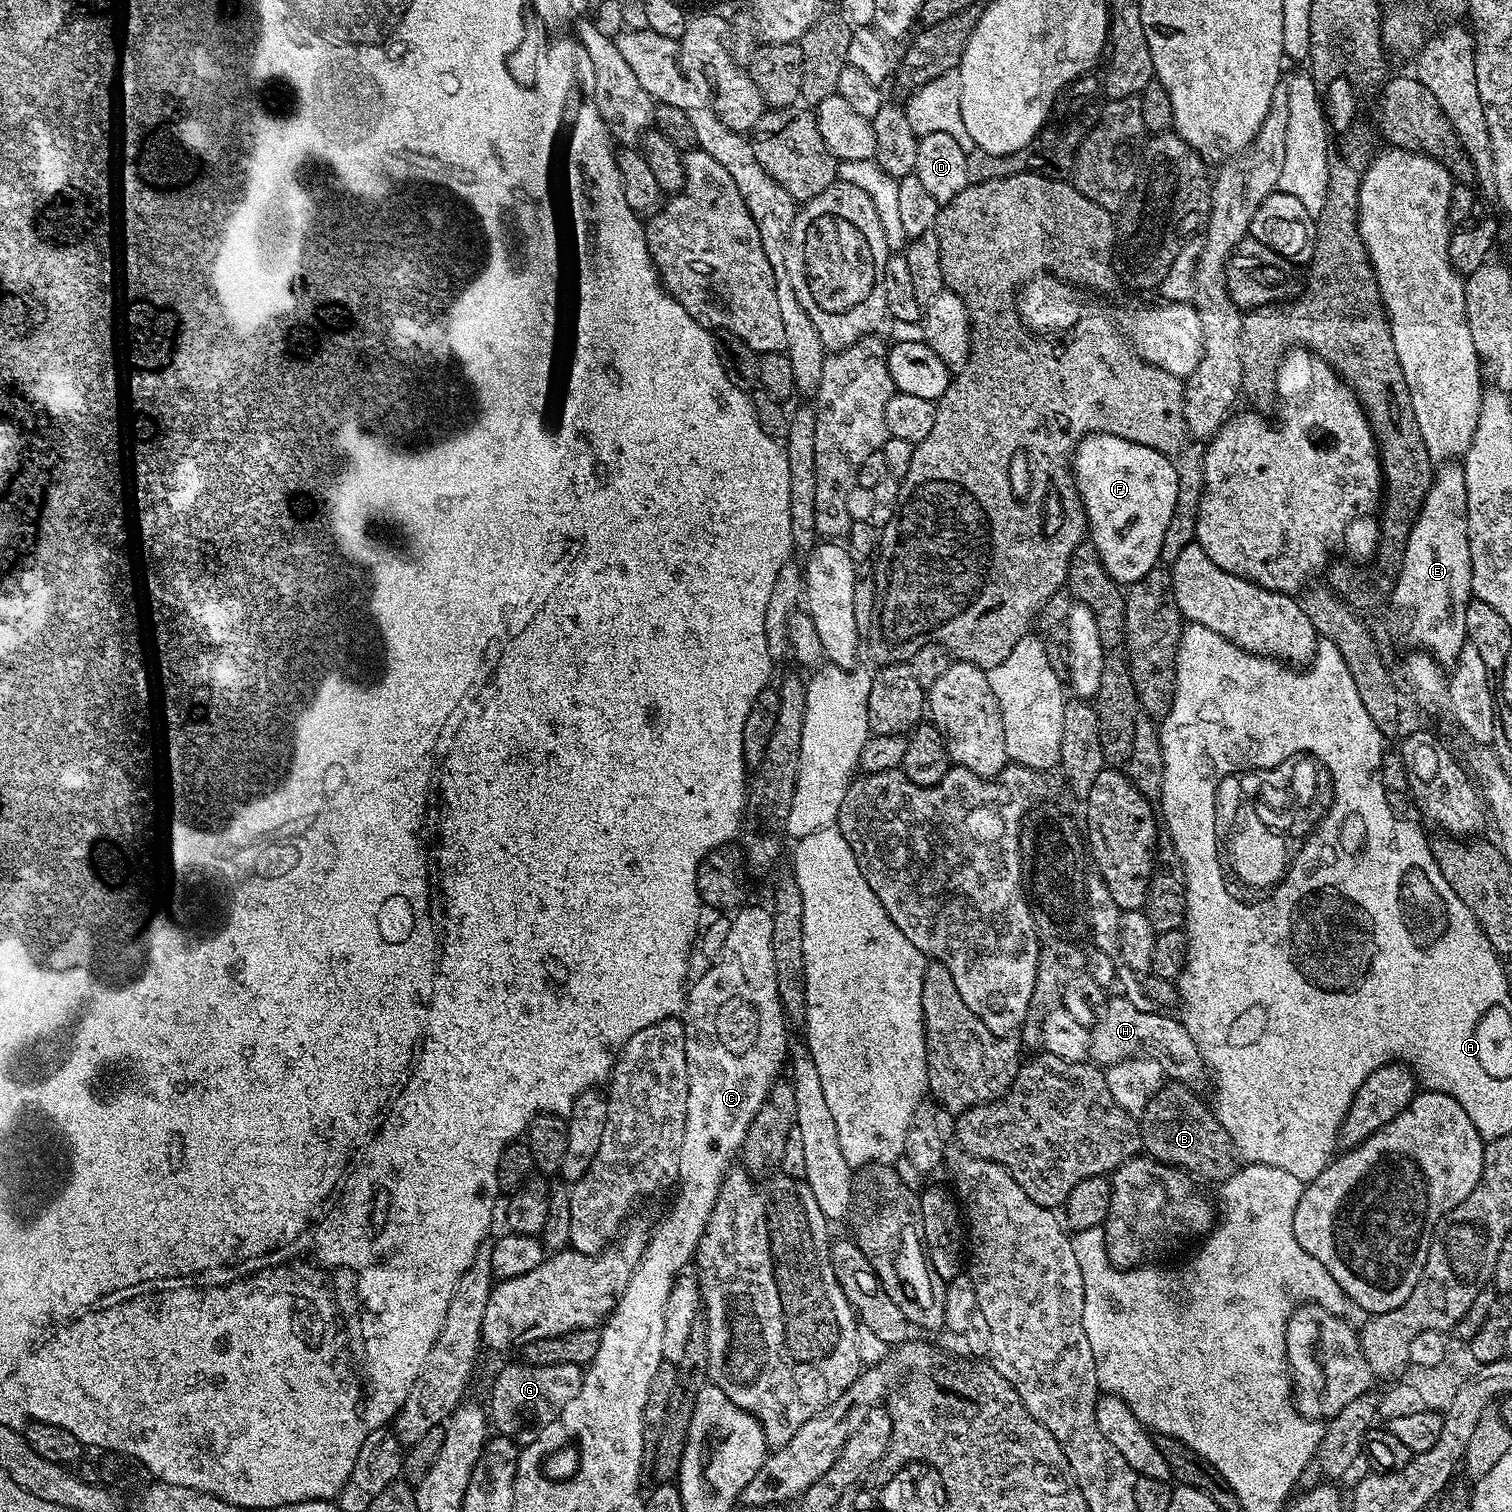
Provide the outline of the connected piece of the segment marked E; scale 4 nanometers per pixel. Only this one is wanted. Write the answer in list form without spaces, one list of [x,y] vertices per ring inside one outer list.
[[[1444,462],[1435,469],[1426,502],[1406,542],[1400,577],[1390,597],[1390,609],[1396,621],[1388,632],[1408,650],[1427,650],[1437,664],[1452,666],[1468,639],[1466,606],[1471,599],[1466,474],[1463,463]]]

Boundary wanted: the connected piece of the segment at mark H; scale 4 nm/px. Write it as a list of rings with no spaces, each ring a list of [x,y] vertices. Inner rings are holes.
[[[1109,999],[1105,1003],[1099,1020],[1092,1025],[1091,1059],[1097,1065],[1107,1066],[1129,1060],[1131,1056],[1149,1056],[1164,1067],[1173,1081],[1189,1086],[1206,1076],[1206,1065],[1194,1038],[1190,1038],[1179,1019],[1171,1020],[1168,1014],[1159,1011],[1147,1012],[1139,1003],[1128,1000]]]

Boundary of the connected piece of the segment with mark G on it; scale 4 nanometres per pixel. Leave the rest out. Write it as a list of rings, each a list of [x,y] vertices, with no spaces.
[[[508,1364],[497,1374],[492,1384],[491,1427],[499,1435],[511,1436],[517,1442],[531,1441],[532,1432],[540,1432],[559,1421],[562,1410],[570,1406],[572,1399],[578,1398],[583,1381],[584,1372],[578,1364]]]

